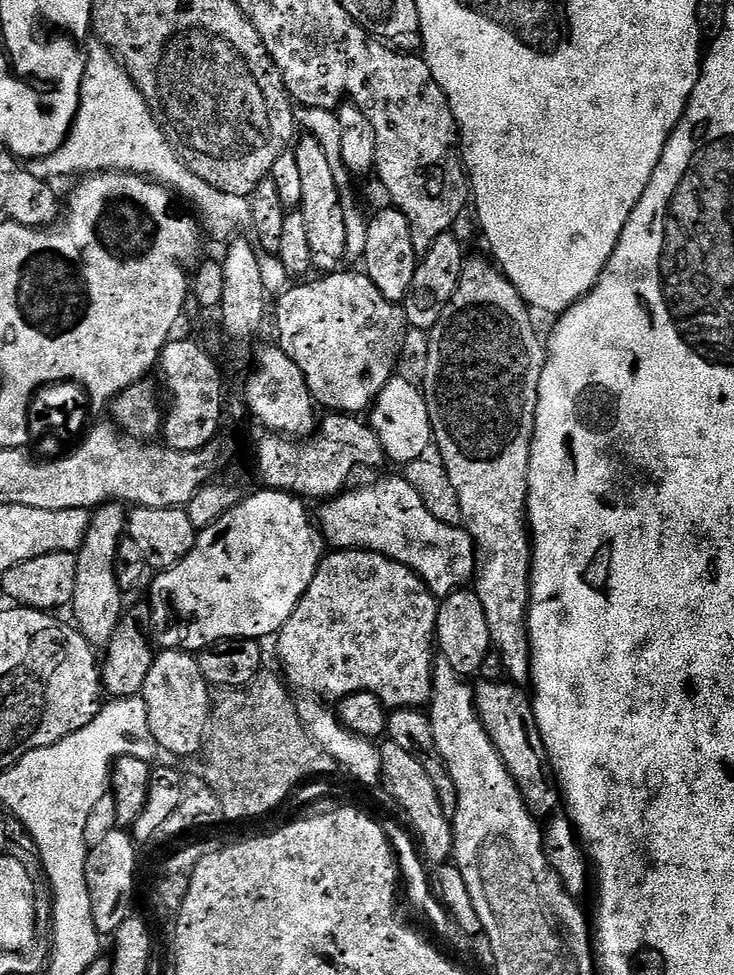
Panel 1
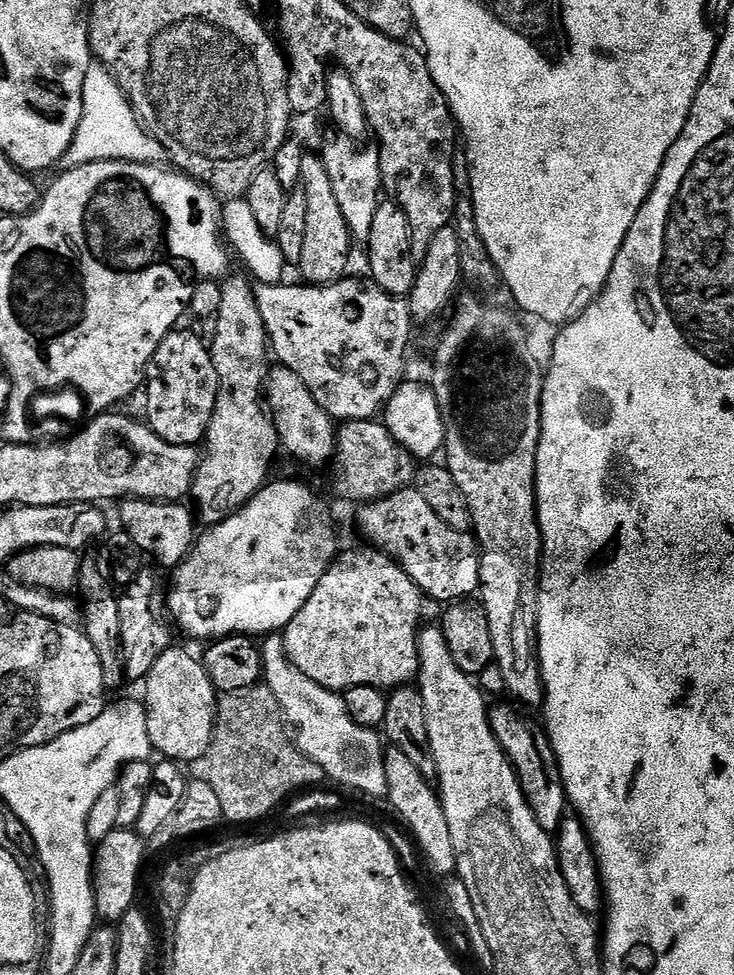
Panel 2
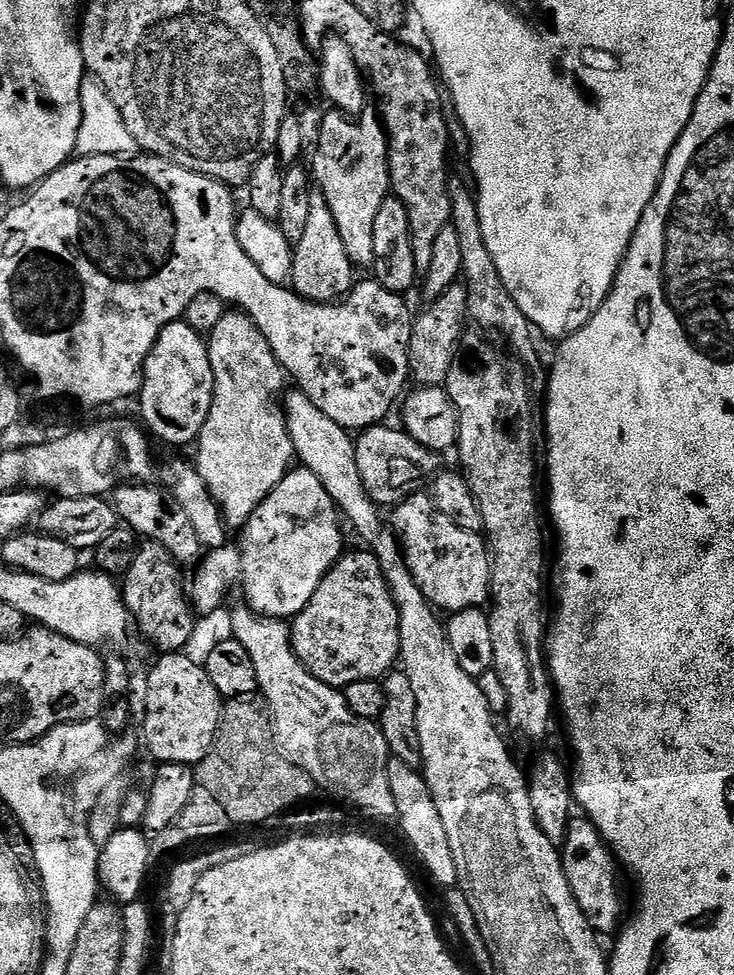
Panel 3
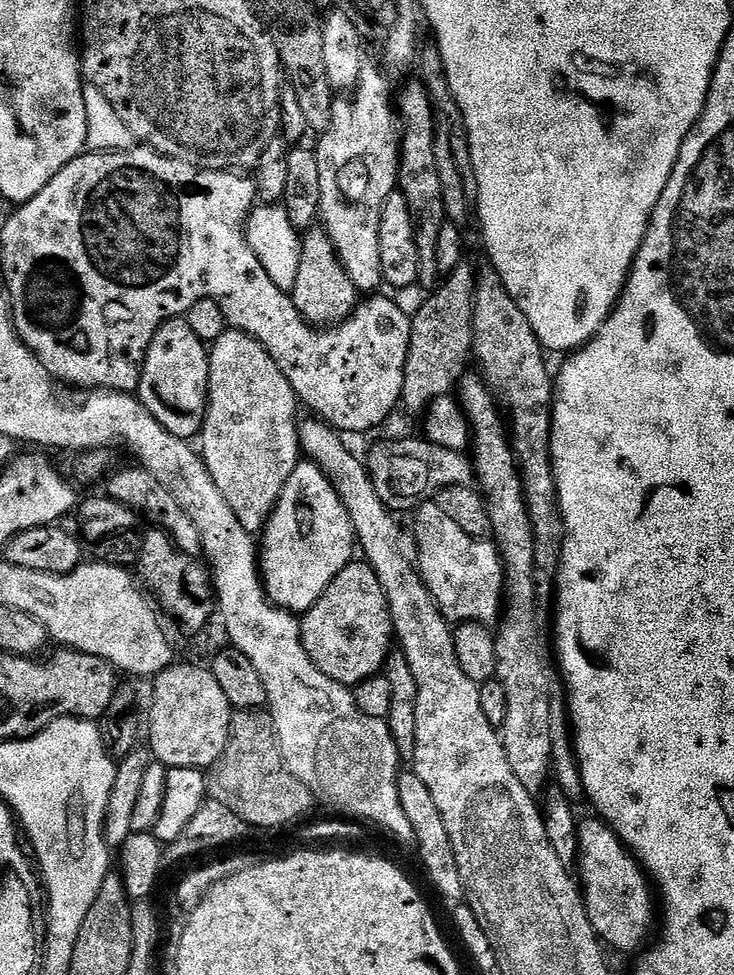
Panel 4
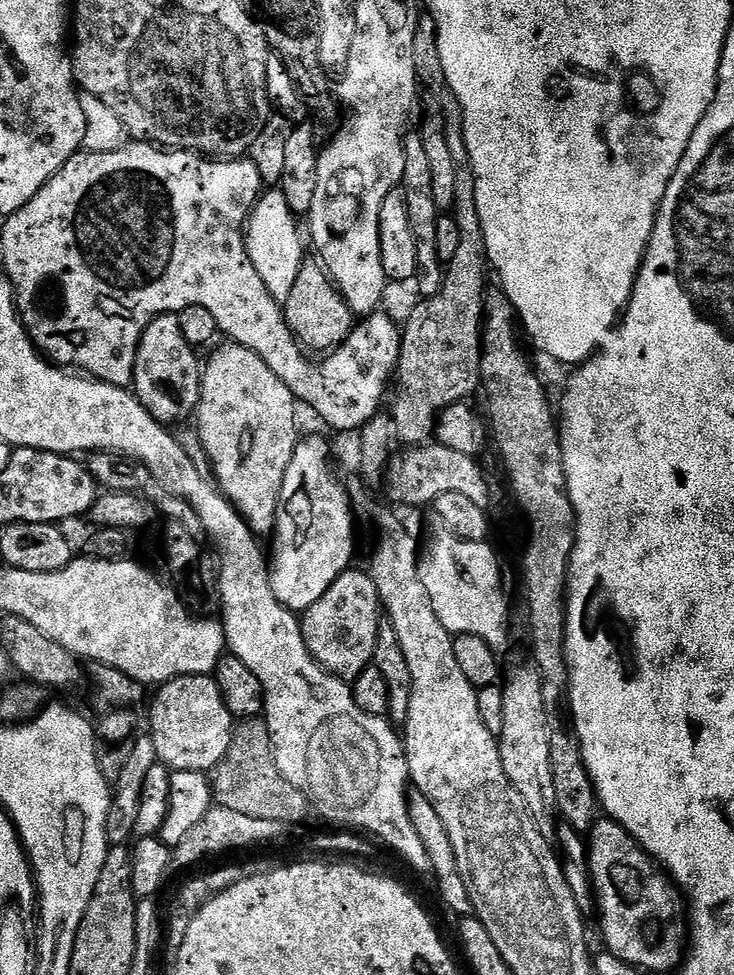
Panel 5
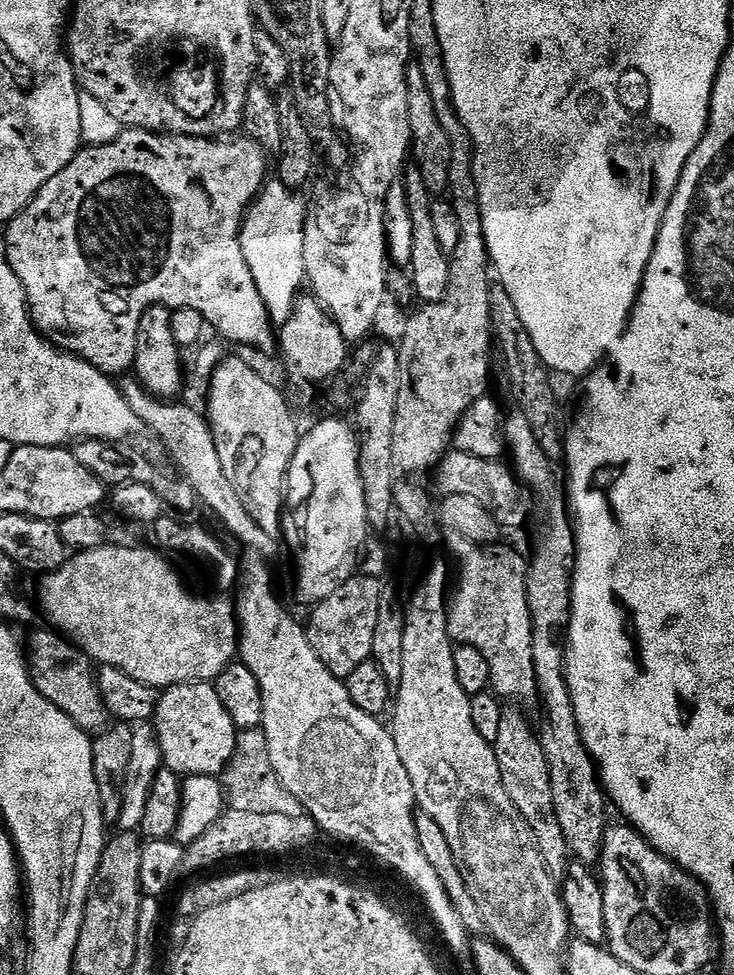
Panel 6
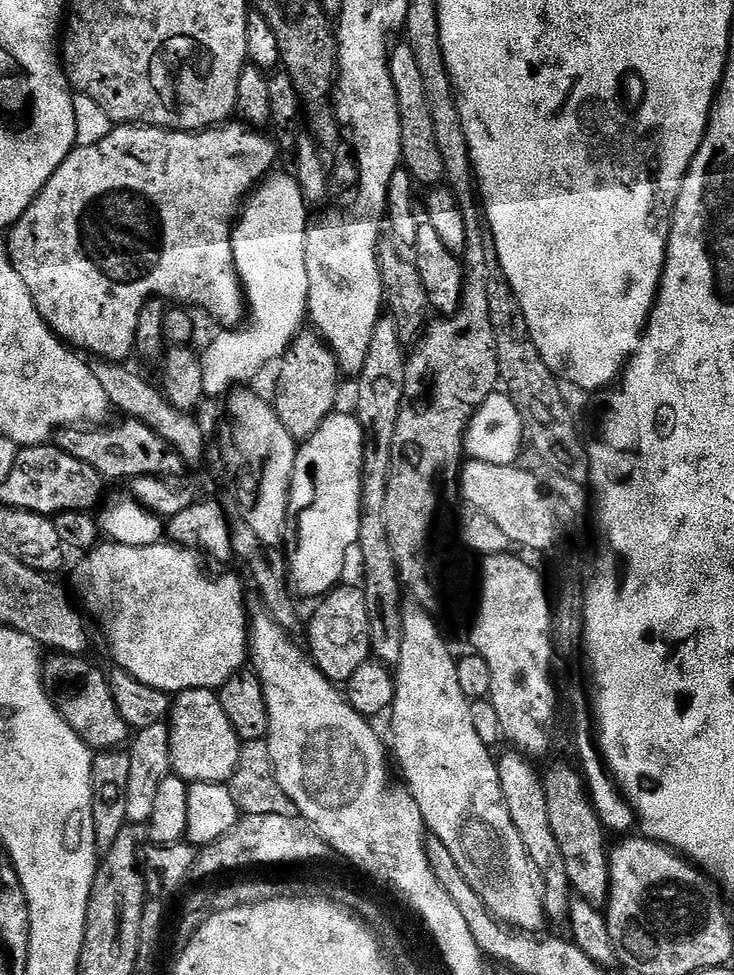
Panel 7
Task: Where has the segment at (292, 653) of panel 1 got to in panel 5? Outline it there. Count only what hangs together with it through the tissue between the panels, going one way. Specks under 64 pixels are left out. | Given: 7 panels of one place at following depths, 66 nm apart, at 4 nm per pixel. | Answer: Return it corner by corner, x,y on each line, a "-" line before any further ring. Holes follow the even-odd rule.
367,571
344,572
303,613
300,629
310,654
324,667
324,671
341,678
355,678
372,664
378,646
378,630
382,623
380,595

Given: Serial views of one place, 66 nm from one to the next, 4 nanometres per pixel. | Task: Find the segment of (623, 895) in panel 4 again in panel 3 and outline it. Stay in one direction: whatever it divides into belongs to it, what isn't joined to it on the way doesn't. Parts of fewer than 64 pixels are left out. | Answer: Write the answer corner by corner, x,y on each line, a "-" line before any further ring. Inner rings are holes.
573,815
566,830
560,861
566,874
566,882
570,882
570,890
578,906
582,906
582,914
586,914
586,922
590,922
590,926
598,934
612,931
615,933
625,919
624,896
620,893
620,876
616,873
618,861
612,855
612,849
600,837
600,831
593,826
587,816

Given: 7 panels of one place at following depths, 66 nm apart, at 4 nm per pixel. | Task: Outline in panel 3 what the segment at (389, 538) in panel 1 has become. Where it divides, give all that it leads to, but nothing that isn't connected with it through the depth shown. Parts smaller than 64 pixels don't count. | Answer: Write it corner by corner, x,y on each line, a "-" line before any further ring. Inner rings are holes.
417,494
391,509
390,527
396,533
414,582
433,608
444,614
484,608
492,594
492,558
485,537
454,526
441,516
431,495

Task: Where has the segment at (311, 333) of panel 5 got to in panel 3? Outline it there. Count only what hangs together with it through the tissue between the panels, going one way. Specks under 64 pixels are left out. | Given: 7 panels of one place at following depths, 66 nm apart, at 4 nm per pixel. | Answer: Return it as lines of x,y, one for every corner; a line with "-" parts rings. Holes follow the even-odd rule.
313,191
308,225
302,233
302,242
298,242
292,249
290,287
304,300
312,300
315,304
330,304
339,301
352,291
354,287
352,271
354,265
350,254
346,254
342,234
338,234
338,222
334,222
334,214
330,214
330,206
323,192

